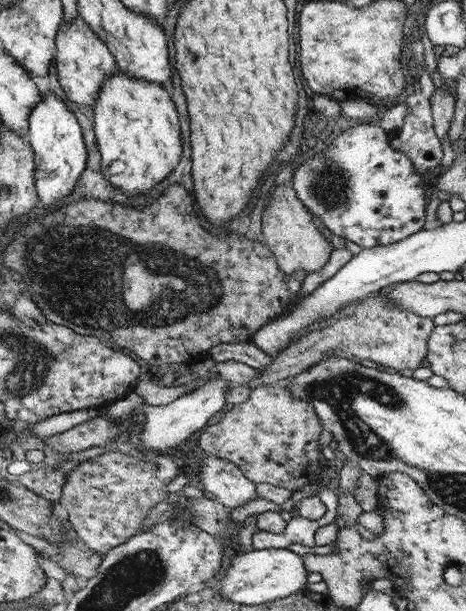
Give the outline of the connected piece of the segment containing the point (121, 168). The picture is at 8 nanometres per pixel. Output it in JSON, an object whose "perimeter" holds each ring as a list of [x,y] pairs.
{"perimeter":[[[116,72],[104,82],[94,114],[94,136],[100,154],[102,178],[126,196],[148,194],[176,168],[180,160],[180,118],[162,86],[132,74]]]}

